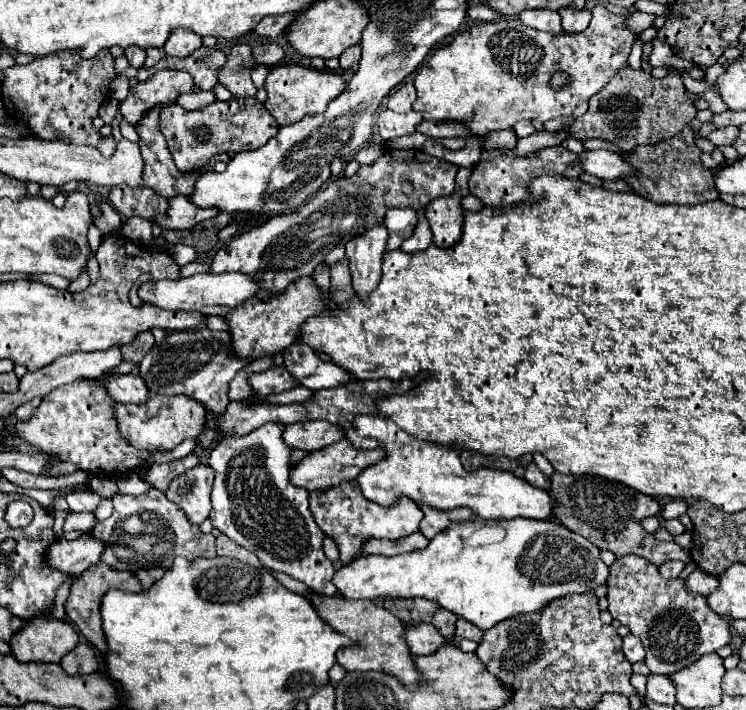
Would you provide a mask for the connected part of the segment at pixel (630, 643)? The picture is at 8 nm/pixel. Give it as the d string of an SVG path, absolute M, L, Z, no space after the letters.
M628 634L628 636L624 638L622 650L624 650L624 654L626 654L626 658L628 658L630 662L642 662L642 660L644 660L642 642L640 642L636 636L632 636L632 634Z

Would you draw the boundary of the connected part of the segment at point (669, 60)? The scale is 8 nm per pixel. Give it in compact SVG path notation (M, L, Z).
M658 38L653 40L653 50L649 56L649 62L653 68L660 66L674 66L679 69L689 70L692 67L699 67L697 64L682 60L682 58L674 56L670 46L662 42Z

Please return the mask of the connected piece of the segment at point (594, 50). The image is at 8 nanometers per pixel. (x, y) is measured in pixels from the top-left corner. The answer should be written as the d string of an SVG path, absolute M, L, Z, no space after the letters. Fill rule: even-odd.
M598 4L592 8L590 26L578 34L538 32L524 26L520 18L500 18L496 22L476 24L456 34L448 46L434 50L424 60L414 78L418 98L412 108L422 112L426 120L464 122L468 124L466 128L472 132L472 136L486 136L488 132L512 128L518 120L546 122L556 116L578 118L588 108L588 98L602 90L608 78L612 78L620 66L628 66L626 58L636 40L636 34L626 26L626 20L628 14L612 14L602 4ZM556 72L568 74L568 84L558 90L550 84Z

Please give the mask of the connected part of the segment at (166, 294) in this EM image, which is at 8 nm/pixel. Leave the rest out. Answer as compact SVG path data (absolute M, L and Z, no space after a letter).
M196 274L190 278L178 278L178 280L150 280L144 282L138 288L138 296L142 302L146 304L154 304L160 306L164 310L194 310L200 314L228 314L228 310L232 310L234 306L246 302L248 298L252 298L252 290L256 290L256 286L252 286L252 282L248 282L248 278L244 278L244 274Z

